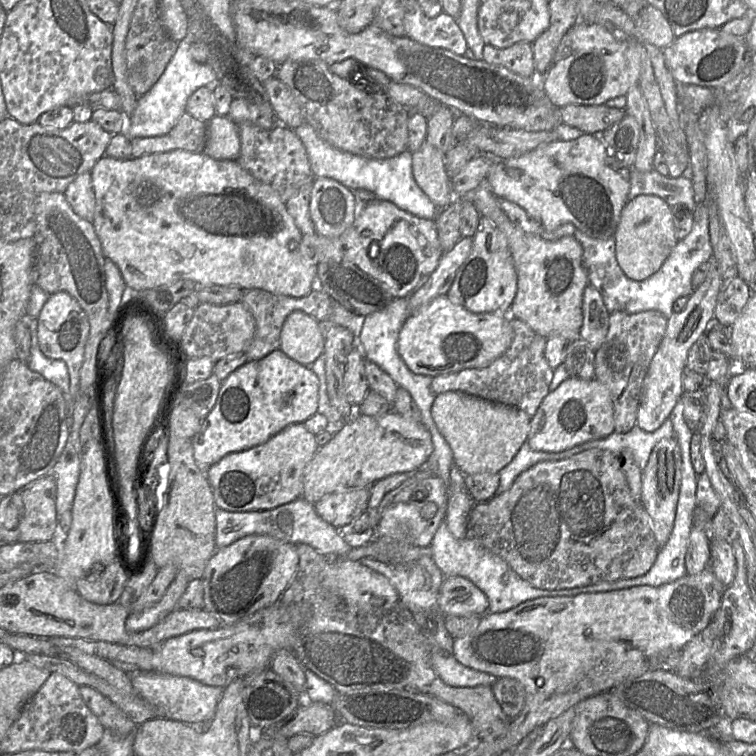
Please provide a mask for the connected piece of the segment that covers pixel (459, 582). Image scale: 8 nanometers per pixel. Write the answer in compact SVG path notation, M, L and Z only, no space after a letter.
M445 577L439 590L438 605L445 615L482 615L489 610L486 594L469 579Z

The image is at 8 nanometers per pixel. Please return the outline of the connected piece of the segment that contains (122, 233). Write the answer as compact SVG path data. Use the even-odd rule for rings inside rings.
M185 150L154 153L138 158L115 159L101 157L91 170L95 195L95 211L92 225L100 240L105 258L112 260L119 268L123 280L131 291L142 291L171 285L179 280L191 280L197 286L227 286L242 290L260 289L275 295L302 298L317 285L317 265L305 265L300 255L299 244L303 235L287 211L280 194L271 186L257 180L234 160L215 160L204 153Z

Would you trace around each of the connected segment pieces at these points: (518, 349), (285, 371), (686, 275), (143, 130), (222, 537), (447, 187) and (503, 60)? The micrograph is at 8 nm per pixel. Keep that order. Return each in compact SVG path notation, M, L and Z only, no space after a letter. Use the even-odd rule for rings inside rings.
M512 318L513 340L510 347L490 365L482 368L466 368L432 378L431 391L438 395L458 391L482 399L516 407L531 418L548 395L554 370L549 366L544 350L547 338L533 331L525 322Z
M280 349L260 360L248 361L222 382L216 403L202 420L201 431L194 437L194 458L200 468L207 470L228 454L248 450L267 442L293 423L304 423L317 413L319 380L310 366L289 358Z
M498 199L499 207L508 219L527 233L540 236L548 241L556 241L564 236L574 237L582 246L583 264L587 271L589 284L602 296L604 305L610 313L623 311L639 313L655 310L667 319L673 314L673 303L681 297L689 297L692 287L692 274L703 262L707 262L713 253L709 236L708 208L706 204L699 204L694 211L694 222L691 232L679 240L660 269L643 281L629 279L617 263L615 255L614 236L607 239L596 239L587 236L571 223L564 223L553 231L546 231L541 224L532 219L519 205L506 199Z
M187 33L178 42L175 54L168 63L164 73L143 96L138 98L138 104L126 123L124 134L130 139L155 137L167 134L186 112L188 98L200 87L211 87L217 83L217 77L208 64L197 63L190 55L190 46L194 43L193 34Z
M300 497L290 503L281 505L277 508L270 510L258 510L258 511L244 511L233 512L227 511L222 508L216 508L216 547L217 549L223 549L230 546L237 540L249 535L268 535L273 538L285 541L291 544L307 544L316 549L318 552L328 557L344 557L351 547L344 541L342 537L342 531L333 527L331 524L324 521L316 512L315 504L312 504Z
M427 140L412 153L412 174L435 206L444 209L451 204L455 195L445 169L444 154Z
M519 42L503 49L484 45L482 60L503 66L523 77L535 74L532 45L528 42Z

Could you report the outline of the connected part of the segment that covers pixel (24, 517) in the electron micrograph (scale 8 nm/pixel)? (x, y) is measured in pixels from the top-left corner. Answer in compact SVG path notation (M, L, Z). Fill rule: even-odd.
M44 475L18 492L21 492L23 501L18 541L43 542L56 538L58 515L57 485L54 476Z

